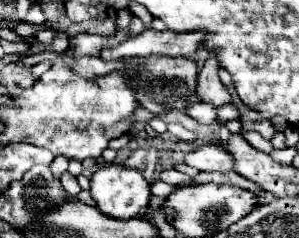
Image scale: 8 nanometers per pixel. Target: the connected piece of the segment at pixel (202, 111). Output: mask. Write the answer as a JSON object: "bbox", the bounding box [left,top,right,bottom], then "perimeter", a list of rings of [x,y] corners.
{"bbox":[185,102,215,124],"perimeter":[[[201,102],[187,104],[185,114],[191,116],[193,120],[201,122],[201,124],[215,124],[215,108],[211,108],[207,104],[201,104]]]}

